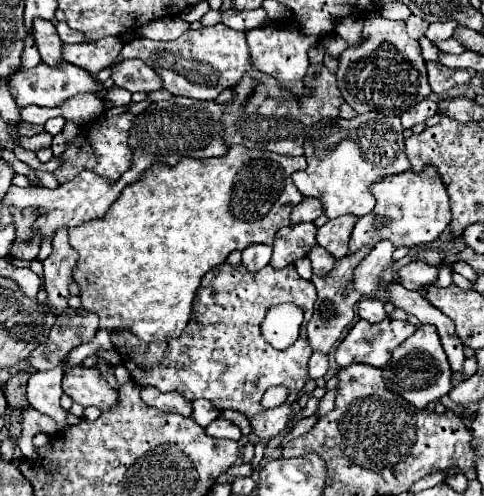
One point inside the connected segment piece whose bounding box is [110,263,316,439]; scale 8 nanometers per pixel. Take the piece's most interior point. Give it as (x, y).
(221, 356)

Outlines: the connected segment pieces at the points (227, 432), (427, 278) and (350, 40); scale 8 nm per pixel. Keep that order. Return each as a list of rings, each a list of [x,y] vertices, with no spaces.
[[[218,417],[214,419],[208,427],[206,427],[206,433],[214,439],[234,439],[234,441],[240,441],[242,437],[242,431],[228,419],[224,417]]]
[[[412,261],[412,263],[404,265],[398,271],[398,275],[400,275],[400,283],[406,289],[420,291],[426,285],[436,283],[436,279],[438,279],[438,267],[430,267],[426,263],[422,263],[422,261]]]
[[[342,17],[342,19],[336,19],[334,31],[336,31],[348,45],[356,45],[356,41],[360,41],[362,25],[364,25],[364,21],[362,21],[360,17]]]

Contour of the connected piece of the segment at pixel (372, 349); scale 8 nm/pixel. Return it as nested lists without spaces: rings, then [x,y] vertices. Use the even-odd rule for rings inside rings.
[[[386,317],[380,323],[368,323],[360,319],[338,345],[334,359],[338,367],[348,367],[352,363],[384,367],[392,349],[396,349],[410,335],[412,325],[408,321]]]

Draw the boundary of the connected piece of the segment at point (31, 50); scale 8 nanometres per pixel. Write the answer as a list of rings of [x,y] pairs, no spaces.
[[[28,35],[28,37],[26,37],[24,45],[24,51],[21,57],[21,67],[29,69],[41,63],[40,55],[32,36]]]

